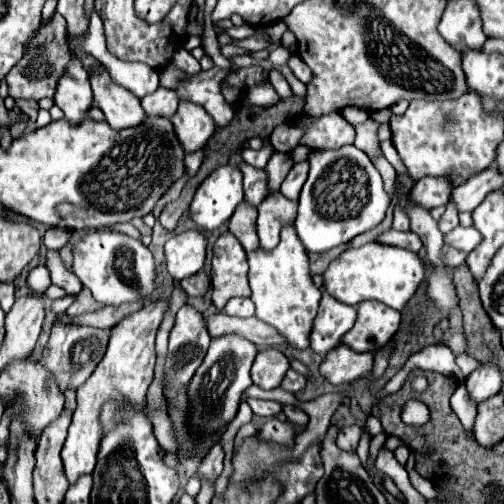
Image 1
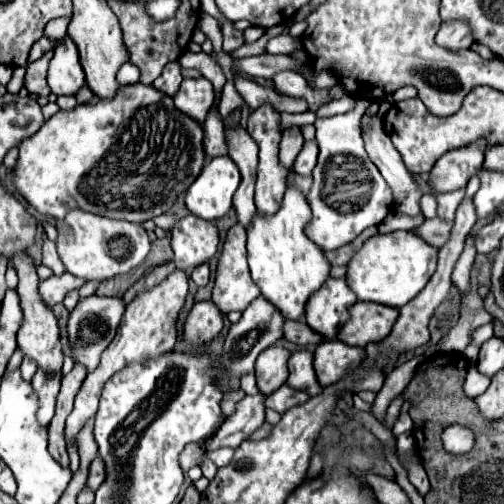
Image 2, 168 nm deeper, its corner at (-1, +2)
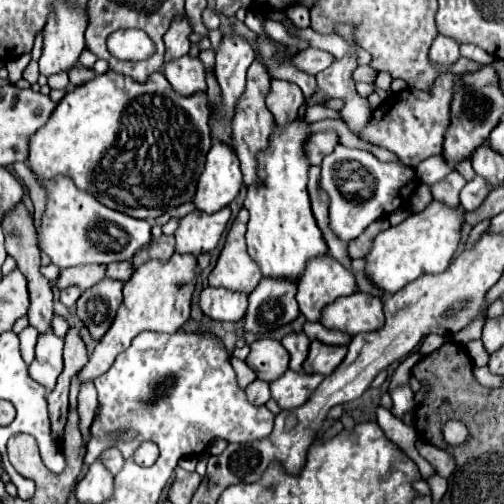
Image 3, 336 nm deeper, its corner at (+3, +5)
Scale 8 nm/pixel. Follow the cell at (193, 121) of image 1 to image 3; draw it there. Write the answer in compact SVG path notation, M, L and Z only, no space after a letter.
M184 55L180 59L168 61L164 65L164 77L182 95L192 95L196 91L206 91L206 81L204 81L206 71L204 71L204 65L202 65L200 57Z

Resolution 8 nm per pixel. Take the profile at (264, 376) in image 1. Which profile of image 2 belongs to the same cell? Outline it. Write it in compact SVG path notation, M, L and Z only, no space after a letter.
M270 346L264 352L260 352L260 358L256 360L256 380L262 394L268 396L286 382L288 358L290 358L290 352L278 346Z

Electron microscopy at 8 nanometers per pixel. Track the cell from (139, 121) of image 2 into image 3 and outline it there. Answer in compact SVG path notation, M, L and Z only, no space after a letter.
M106 71L104 75L96 75L84 85L70 89L62 97L50 121L30 137L28 163L40 179L68 175L80 189L94 195L106 207L136 219L154 221L194 199L206 153L212 147L208 115L204 91L200 95L176 95L160 71L152 73L144 83L128 79L128 75Z

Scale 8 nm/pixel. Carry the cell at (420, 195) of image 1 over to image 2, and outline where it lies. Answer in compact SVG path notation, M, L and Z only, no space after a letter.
M474 142L466 148L452 150L444 154L434 168L430 170L428 184L434 186L434 192L454 192L458 188L466 188L468 180L480 172L484 160L486 142Z

